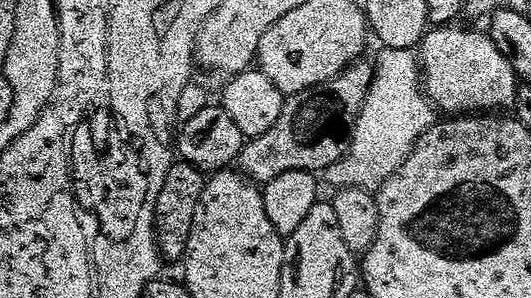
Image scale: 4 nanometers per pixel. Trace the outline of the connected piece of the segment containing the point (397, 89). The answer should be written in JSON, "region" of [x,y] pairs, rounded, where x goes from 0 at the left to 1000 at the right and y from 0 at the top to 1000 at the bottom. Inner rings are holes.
{"region":[[[723,164],[719,178],[706,221],[706,262],[699,275],[684,372],[661,443],[653,527],[650,540],[627,550],[612,574],[612,597],[631,631],[697,628],[699,567],[704,557],[751,557],[774,520],[789,460],[823,406],[821,359],[812,352],[797,312],[793,208],[783,171]],[[653,557],[661,567],[655,584]]]}

